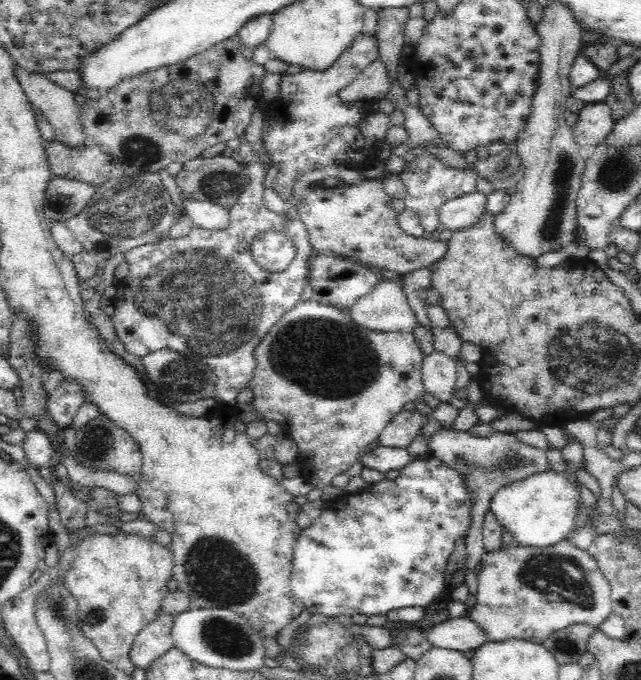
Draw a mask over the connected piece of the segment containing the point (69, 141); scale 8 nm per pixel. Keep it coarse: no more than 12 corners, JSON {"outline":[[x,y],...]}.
{"outline":[[14,62],[31,106],[68,148],[90,144],[74,94]]}

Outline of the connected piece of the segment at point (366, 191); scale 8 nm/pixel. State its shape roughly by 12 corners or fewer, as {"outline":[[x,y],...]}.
{"outline":[[382,180],[295,204],[313,250],[402,275],[448,245],[408,236]]}

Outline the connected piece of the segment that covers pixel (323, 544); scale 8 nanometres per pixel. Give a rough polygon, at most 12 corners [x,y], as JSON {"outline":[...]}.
{"outline":[[436,457],[326,502],[291,589],[311,615],[444,593],[469,490]]}

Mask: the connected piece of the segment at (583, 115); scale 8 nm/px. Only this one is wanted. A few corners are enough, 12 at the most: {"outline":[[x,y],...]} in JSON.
{"outline":[[605,102],[582,104],[575,142],[597,147],[615,120]]}

